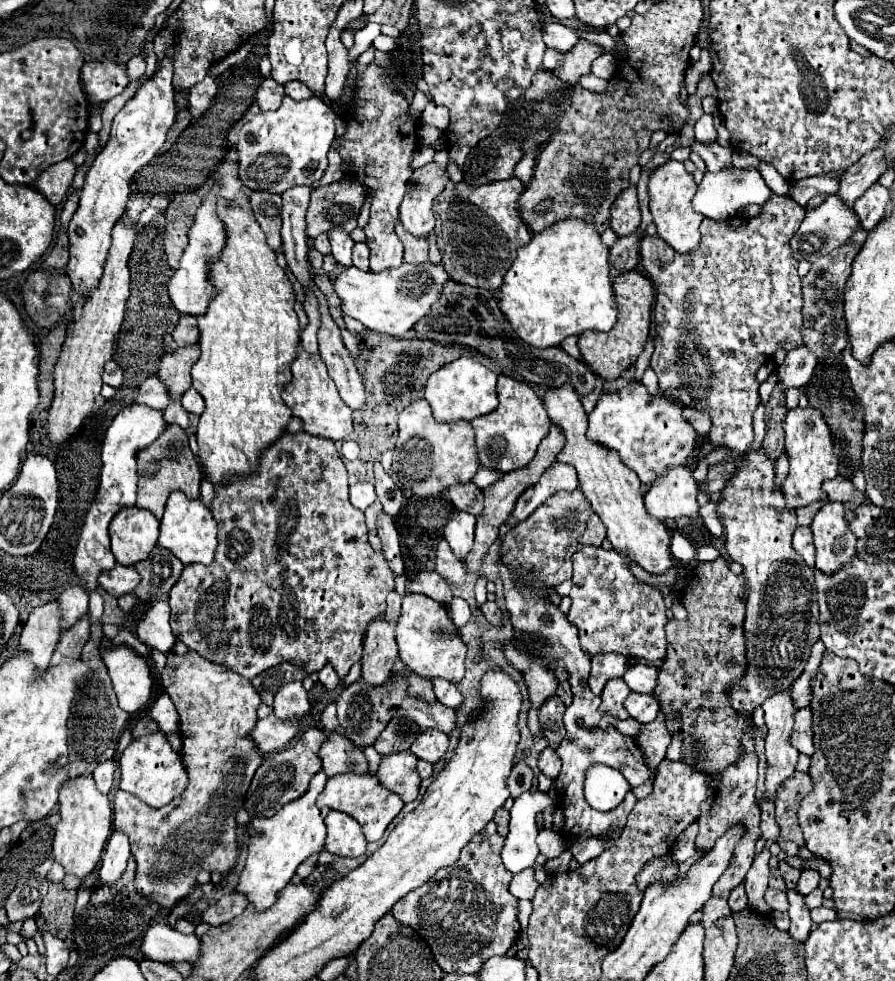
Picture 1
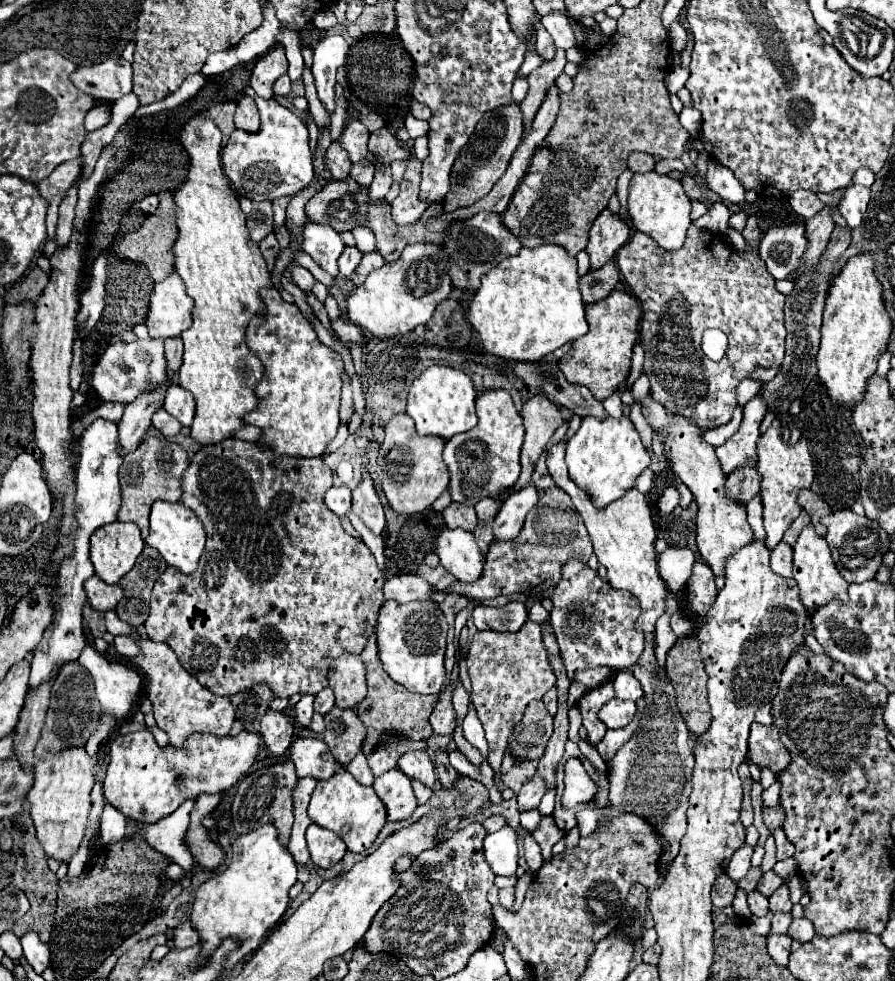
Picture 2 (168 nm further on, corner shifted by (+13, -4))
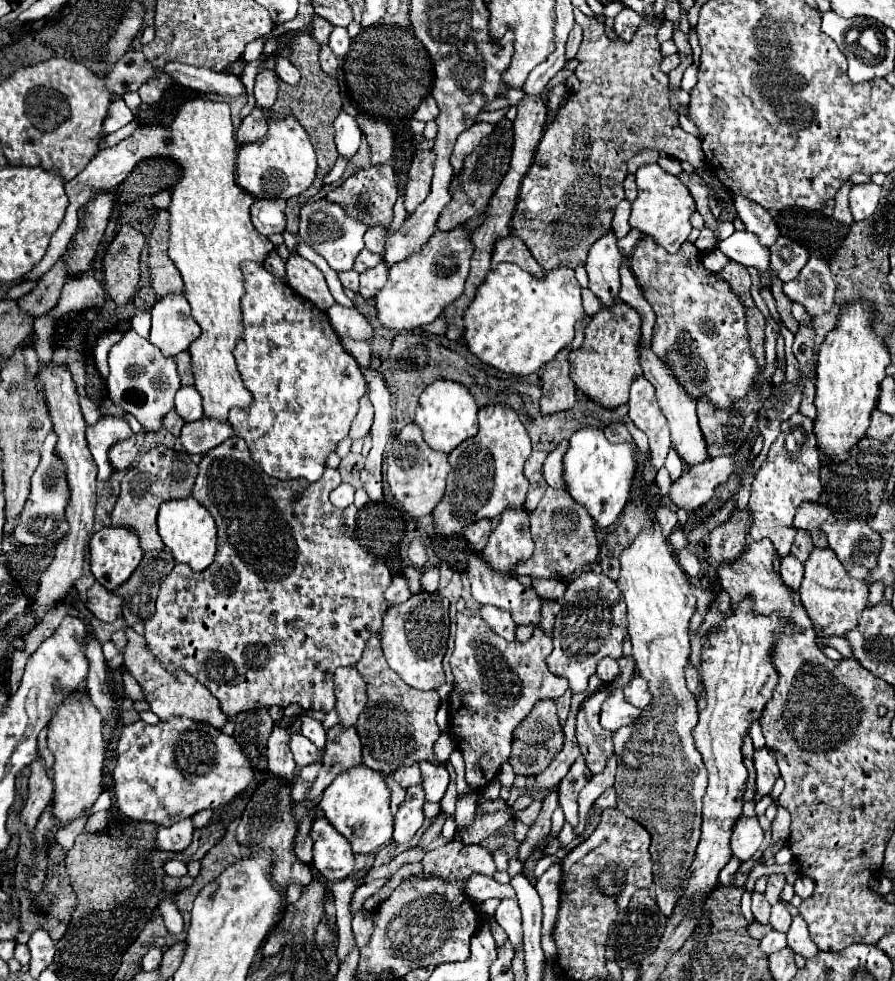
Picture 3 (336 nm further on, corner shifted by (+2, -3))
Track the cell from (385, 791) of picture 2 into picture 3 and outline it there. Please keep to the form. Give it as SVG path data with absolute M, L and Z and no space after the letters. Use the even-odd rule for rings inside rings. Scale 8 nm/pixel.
M422 785L410 787L406 791L406 799L398 809L398 815L394 819L394 841L396 843L406 843L410 841L416 831L422 827L424 823L424 793L422 793Z

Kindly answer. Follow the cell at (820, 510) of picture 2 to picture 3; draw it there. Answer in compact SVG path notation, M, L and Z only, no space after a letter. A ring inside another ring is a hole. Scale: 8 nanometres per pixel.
M804 503L798 509L798 515L794 517L794 527L802 529L802 531L808 531L812 541L814 541L814 547L828 547L826 535L820 531L820 525L828 519L828 515L830 515L830 511L824 505Z

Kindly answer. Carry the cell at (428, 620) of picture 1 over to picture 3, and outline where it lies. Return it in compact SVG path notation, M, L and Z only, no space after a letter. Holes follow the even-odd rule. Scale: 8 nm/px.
M418 593L412 595L406 603L394 605L386 611L382 631L380 631L380 643L384 657L392 671L400 675L400 679L414 687L414 689L438 689L446 683L444 671L442 671L442 657L446 653L446 641L448 641L448 599L440 597L438 593Z

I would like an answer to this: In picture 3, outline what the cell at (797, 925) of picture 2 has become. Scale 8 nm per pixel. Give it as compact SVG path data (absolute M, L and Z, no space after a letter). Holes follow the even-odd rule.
M800 915L792 917L792 925L790 925L790 931L786 933L788 937L788 947L802 955L804 959L810 959L810 957L816 957L818 953L818 947L812 943L810 935L808 935L808 927L806 927L806 921L802 921Z

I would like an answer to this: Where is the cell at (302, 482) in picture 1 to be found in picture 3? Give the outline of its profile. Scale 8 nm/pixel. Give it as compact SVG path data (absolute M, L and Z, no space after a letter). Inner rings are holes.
M230 437L224 443L220 443L218 447L210 449L202 457L198 469L200 471L198 471L198 477L194 483L192 497L196 501L200 501L212 513L212 517L218 525L218 553L212 561L212 565L208 569L204 569L202 573L188 573L188 567L178 563L172 569L172 573L162 581L160 593L156 599L156 611L144 623L144 639L146 639L146 645L150 647L150 653L154 653L154 657L160 657L164 669L168 669L170 673L176 669L184 669L196 681L200 681L204 687L208 687L210 693L220 701L222 713L226 713L230 719L244 711L252 711L252 709L260 709L260 707L274 707L274 705L284 709L292 703L300 705L302 709L316 709L316 711L324 711L324 713L332 711L334 709L334 683L332 683L334 671L338 667L354 665L362 657L362 651L366 647L370 633L376 633L376 635L380 633L382 617L388 609L384 591L392 581L388 567L378 557L370 555L354 537L344 533L346 527L344 527L344 519L342 519L342 509L334 507L328 501L330 491L340 485L338 469L326 467L324 475L316 483L310 483L306 479L280 481L280 479L274 479L274 477L268 477L266 473L262 473L262 469L250 459L250 451L248 451L246 443L238 437Z

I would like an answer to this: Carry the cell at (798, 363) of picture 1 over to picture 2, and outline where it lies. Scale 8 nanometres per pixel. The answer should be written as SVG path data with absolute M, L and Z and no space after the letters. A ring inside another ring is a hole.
M759 390L757 396L747 402L743 412L743 422L737 434L723 446L715 448L725 474L737 470L739 466L753 464L757 460L759 426L763 422L765 412L767 412L767 402L763 402L763 390Z

